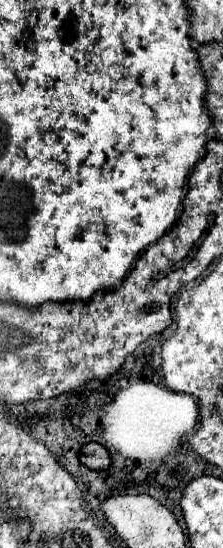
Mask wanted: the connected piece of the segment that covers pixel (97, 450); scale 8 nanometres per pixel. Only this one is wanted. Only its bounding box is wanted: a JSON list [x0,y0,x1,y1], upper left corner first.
[79,442,111,470]

